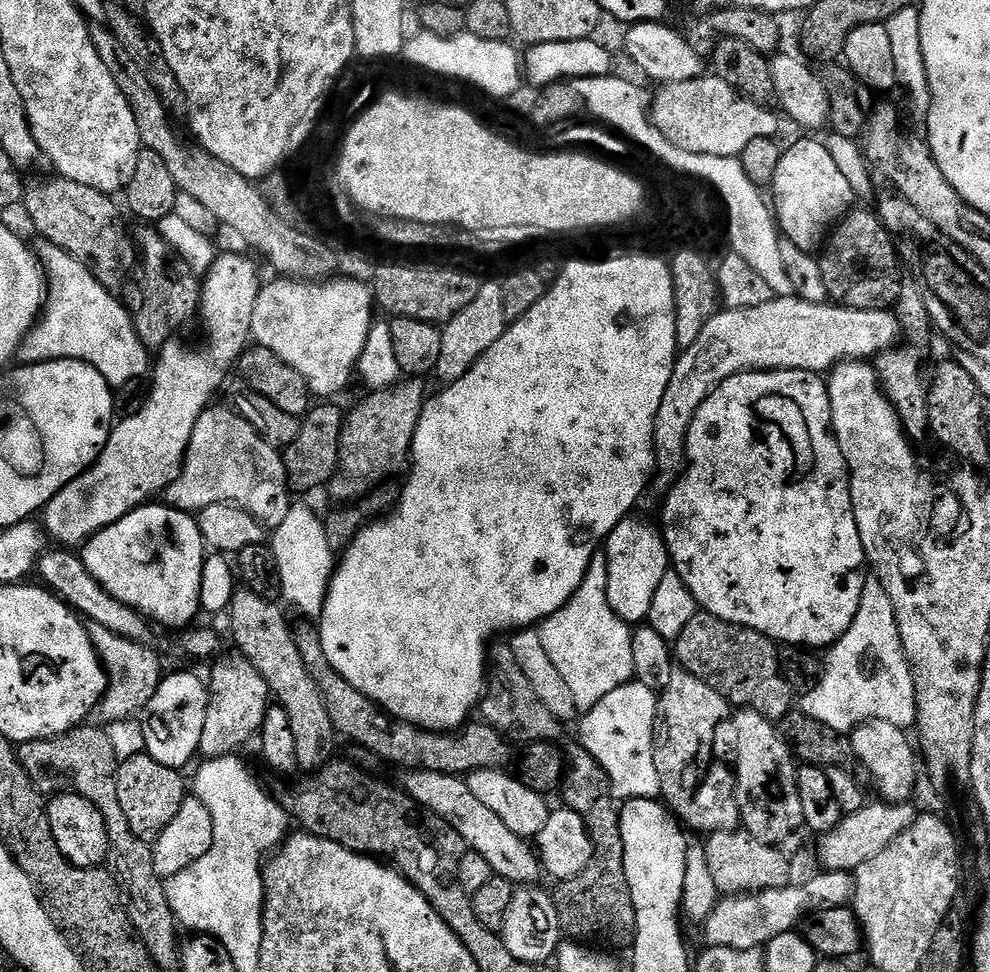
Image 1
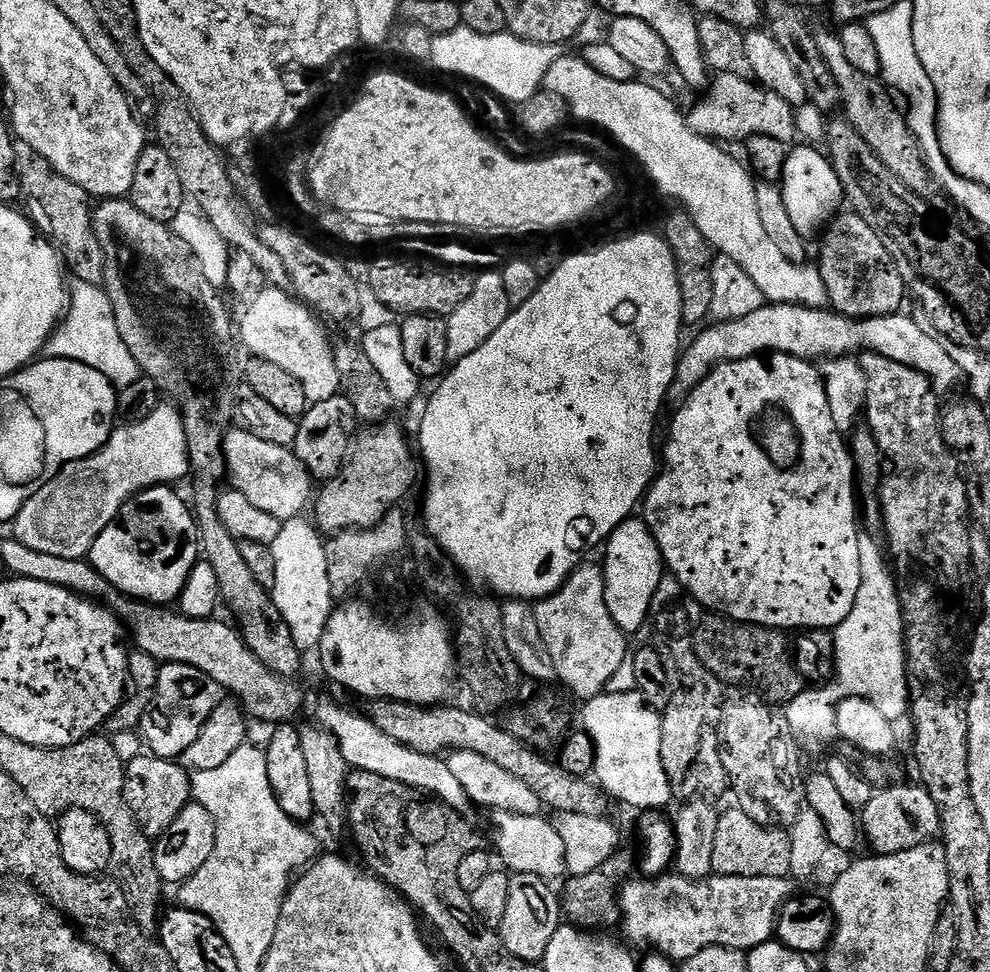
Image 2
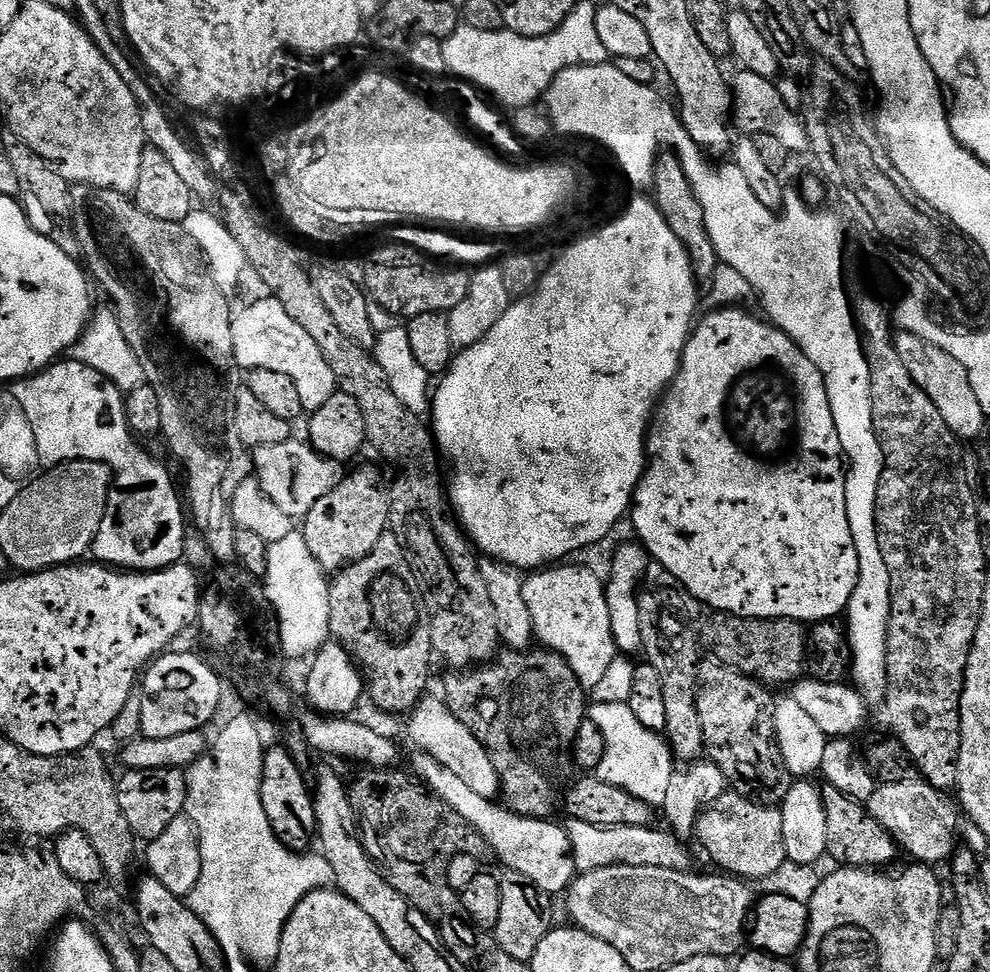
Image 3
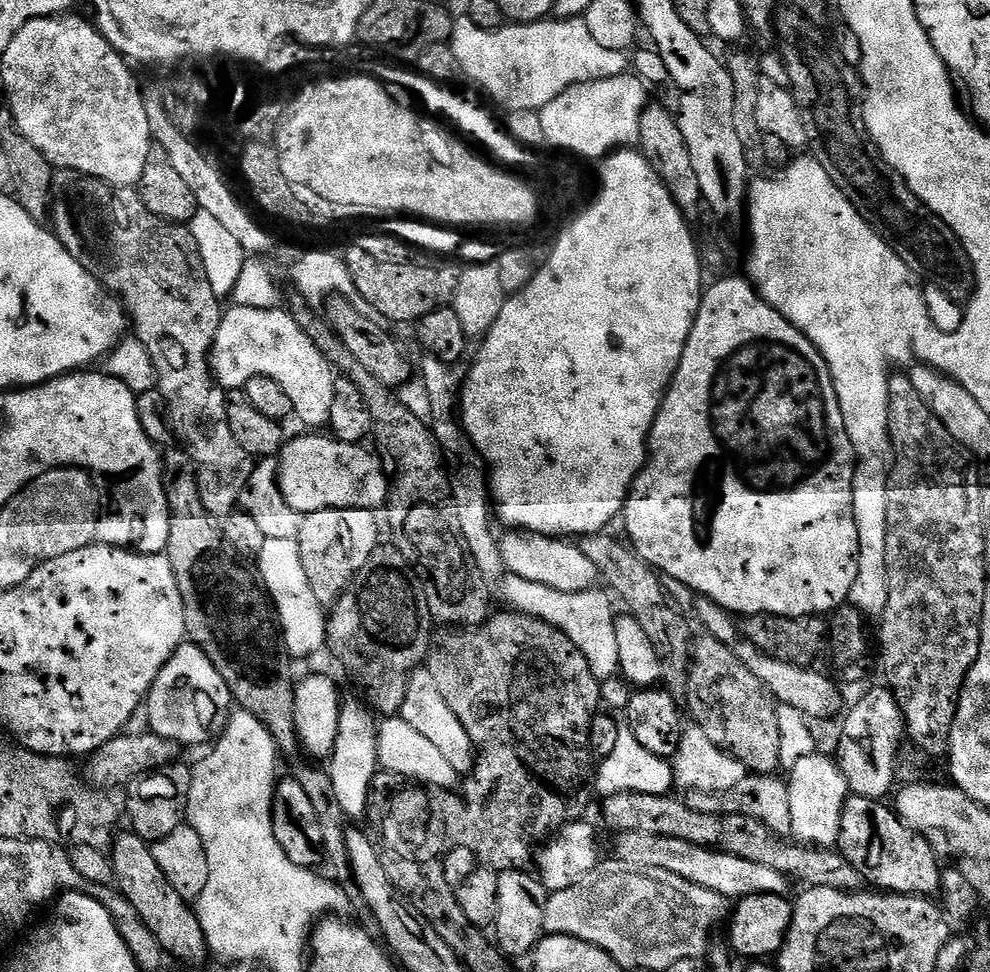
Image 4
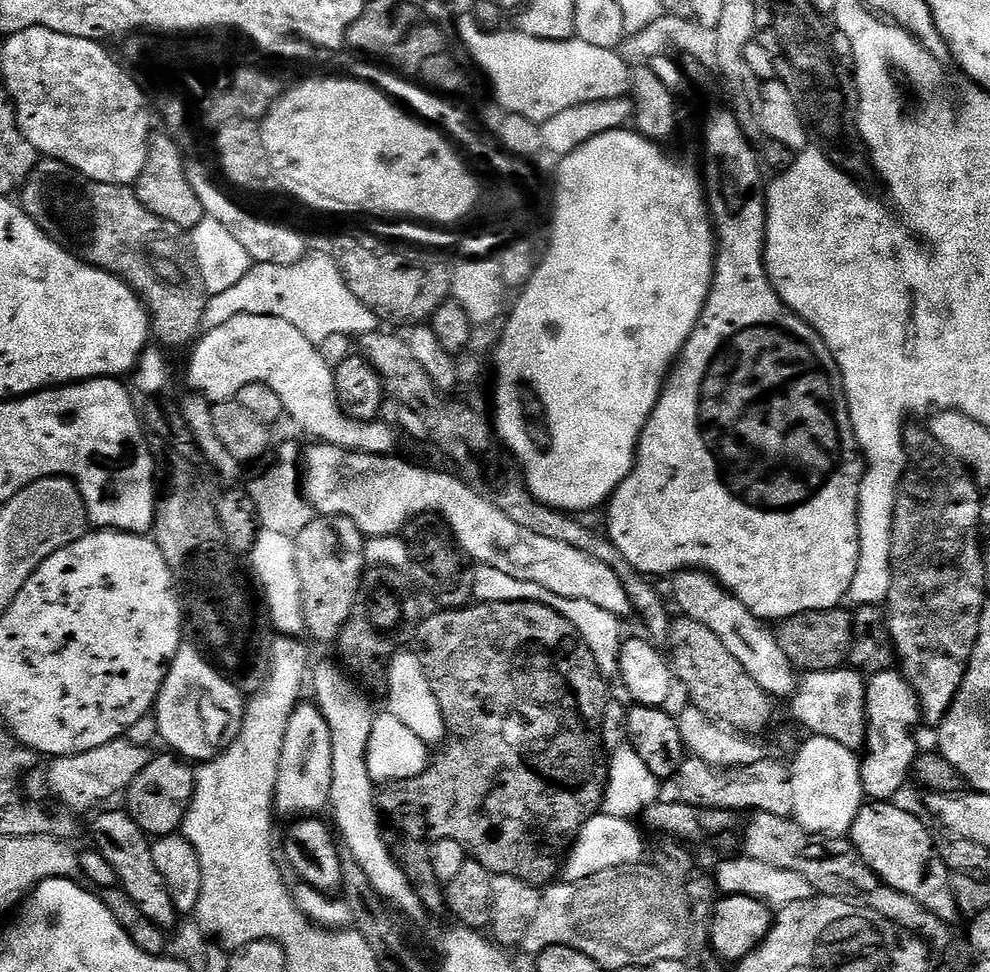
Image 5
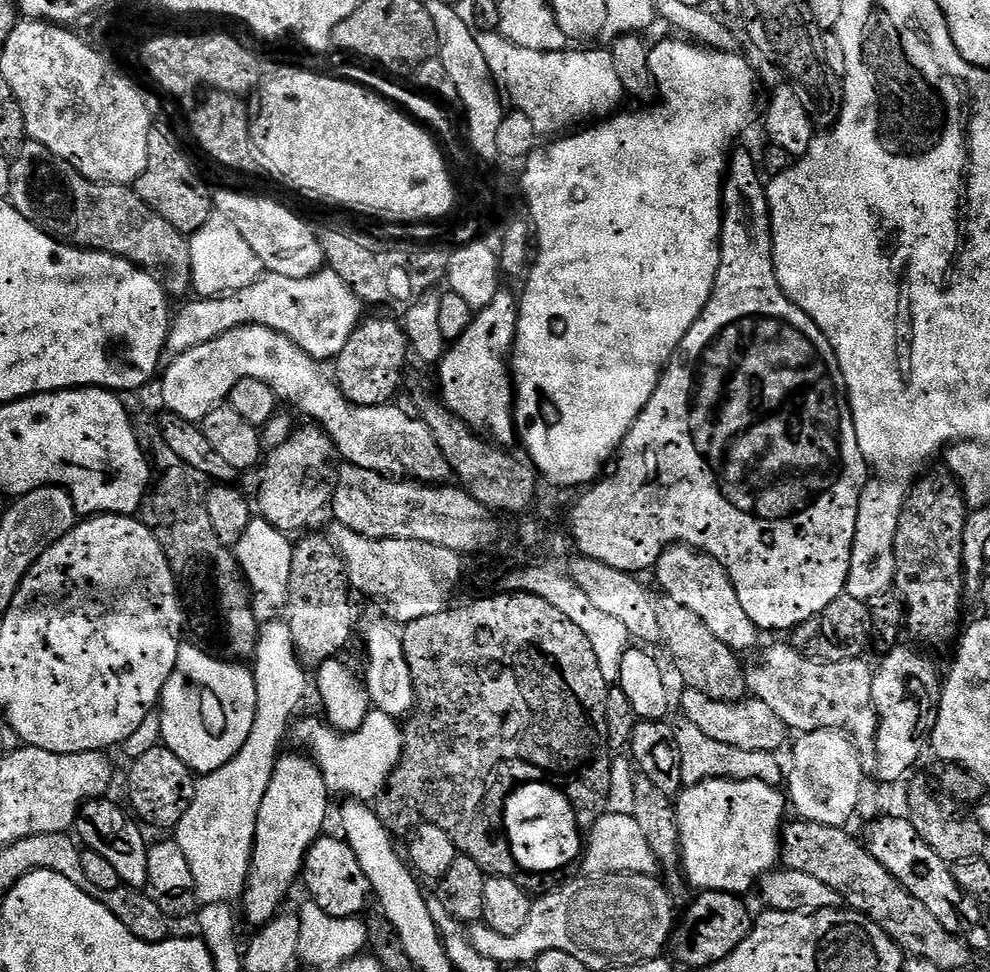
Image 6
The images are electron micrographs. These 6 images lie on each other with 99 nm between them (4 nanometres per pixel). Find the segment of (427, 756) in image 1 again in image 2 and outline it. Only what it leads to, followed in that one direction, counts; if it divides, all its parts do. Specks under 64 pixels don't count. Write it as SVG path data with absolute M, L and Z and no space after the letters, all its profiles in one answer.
M376 698L366 710L366 716L372 724L386 734L386 738L394 738L402 746L418 750L427 756L440 756L454 752L473 752L482 754L482 758L502 766L514 778L519 778L524 785L530 786L534 794L540 796L541 805L545 809L553 808L556 814L586 814L587 816L604 816L607 813L609 797L600 784L591 779L574 774L566 774L559 763L552 764L541 753L521 742L507 727L495 724L495 719L487 715L475 716L464 708L444 708L448 706L421 706L407 704L397 700Z

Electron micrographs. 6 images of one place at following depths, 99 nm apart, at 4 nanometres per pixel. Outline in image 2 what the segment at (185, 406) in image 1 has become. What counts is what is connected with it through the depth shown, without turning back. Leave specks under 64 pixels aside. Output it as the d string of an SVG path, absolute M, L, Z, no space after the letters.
M161 402L146 419L133 424L121 423L113 427L112 437L100 447L99 452L70 462L57 476L46 481L24 503L22 510L18 510L16 519L10 525L11 535L18 542L22 542L22 546L28 546L30 550L38 550L41 554L55 554L58 558L85 559L88 551L97 547L99 540L96 539L100 535L103 537L109 531L107 528L111 526L112 519L123 510L124 503L131 496L144 491L147 493L161 486L175 485L177 483L175 480L180 480L183 476L187 477L189 472L188 443L180 410L171 403Z

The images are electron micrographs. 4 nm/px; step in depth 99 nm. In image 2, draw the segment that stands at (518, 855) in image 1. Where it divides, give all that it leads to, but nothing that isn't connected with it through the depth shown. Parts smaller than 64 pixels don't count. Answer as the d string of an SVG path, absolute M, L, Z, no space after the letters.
M324 700L316 708L315 723L326 731L336 740L338 746L342 750L342 758L346 758L349 769L357 772L369 772L370 774L382 774L382 778L391 778L393 782L402 782L402 786L410 786L418 791L427 794L429 797L435 798L445 808L456 814L468 814L468 811L474 808L472 799L466 794L466 790L462 790L462 785L458 783L458 778L454 778L448 766L447 759L440 756L427 756L418 750L414 750L408 746L402 746L400 742L394 742L394 738L386 738L386 734L382 734L376 726L374 726L365 715L355 716L346 708L335 704L332 700Z

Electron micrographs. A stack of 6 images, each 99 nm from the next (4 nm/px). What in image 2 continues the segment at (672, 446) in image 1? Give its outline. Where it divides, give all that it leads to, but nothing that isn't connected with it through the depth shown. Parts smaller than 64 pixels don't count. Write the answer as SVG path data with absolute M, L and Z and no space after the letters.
M768 302L764 307L755 310L754 314L744 318L726 321L724 324L713 323L705 327L703 329L705 332L689 348L687 345L676 366L671 399L673 401L676 399L677 402L687 400L688 395L719 364L773 352L813 362L821 358L848 358L861 352L877 352L890 358L890 362L902 362L902 366L911 368L914 372L921 372L930 381L936 393L944 394L950 391L959 380L962 380L961 361L956 361L948 353L949 345L939 335L933 334L927 327L924 329L918 321L904 315L852 319L840 315L835 310Z

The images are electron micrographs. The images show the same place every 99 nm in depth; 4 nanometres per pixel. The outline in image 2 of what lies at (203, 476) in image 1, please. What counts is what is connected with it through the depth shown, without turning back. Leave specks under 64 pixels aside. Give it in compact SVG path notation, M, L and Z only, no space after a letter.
M236 426L225 431L222 464L226 469L227 483L229 480L235 491L246 494L246 499L253 506L258 506L258 510L266 510L266 514L274 514L274 518L282 522L297 519L303 513L300 511L307 504L309 507L313 499L314 481L295 451L274 446L274 442L262 442L262 438L254 438L254 434L245 428Z

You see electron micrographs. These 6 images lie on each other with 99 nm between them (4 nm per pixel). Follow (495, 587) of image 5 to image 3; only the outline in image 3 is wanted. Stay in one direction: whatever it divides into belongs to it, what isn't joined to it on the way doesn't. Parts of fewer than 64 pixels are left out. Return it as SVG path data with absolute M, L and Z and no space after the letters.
M565 563L563 566L552 566L547 570L536 570L527 577L522 586L522 598L530 608L530 618L534 622L535 639L540 640L545 649L556 652L574 670L578 682L586 690L596 688L608 676L612 663L618 657L614 634L610 630L610 606L604 593L606 584L592 568L583 568L580 564Z

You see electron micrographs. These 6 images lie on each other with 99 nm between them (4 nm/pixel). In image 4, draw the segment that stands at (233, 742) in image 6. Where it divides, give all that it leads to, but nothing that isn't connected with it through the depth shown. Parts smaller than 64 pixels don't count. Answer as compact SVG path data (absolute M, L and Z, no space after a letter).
M190 642L181 644L180 649L168 659L166 666L162 666L148 691L146 711L149 729L181 746L207 745L212 723L216 720L216 700L212 692L224 691L222 678L218 670L214 670L210 658L206 658L206 654L202 654L202 650Z

